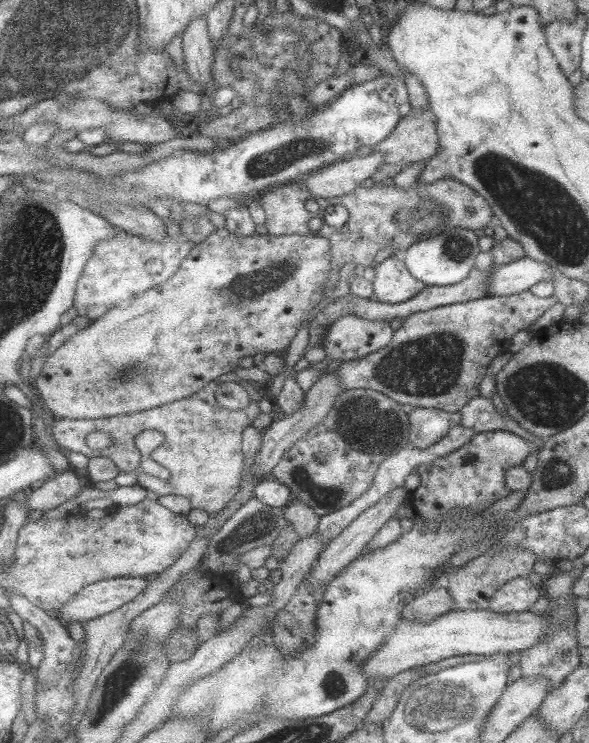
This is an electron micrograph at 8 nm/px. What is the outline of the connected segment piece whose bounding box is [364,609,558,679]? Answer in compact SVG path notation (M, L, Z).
M456 610L450 611L431 623L412 621L403 618L398 631L382 645L372 657L364 672L368 678L394 678L416 666L426 666L453 656L467 654L520 653L540 644L540 639L556 631L556 622L547 613L536 614L530 610L514 613L498 613L494 610Z

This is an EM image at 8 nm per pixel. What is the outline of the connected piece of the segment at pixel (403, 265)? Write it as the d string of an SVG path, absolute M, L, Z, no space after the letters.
M390 257L376 268L375 295L381 302L404 303L418 297L427 283L410 271L405 260Z

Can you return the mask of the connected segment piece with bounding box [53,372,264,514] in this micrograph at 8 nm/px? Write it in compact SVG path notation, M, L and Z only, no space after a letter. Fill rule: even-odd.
M232 372L215 380L191 397L152 410L100 419L55 419L53 434L61 447L81 452L90 458L97 456L112 458L118 463L121 472L134 473L142 467L145 457L138 447L138 436L147 430L160 430L168 436L168 439L152 455L162 466L169 468L173 475L166 480L152 474L140 474L138 478L140 485L161 496L176 494L186 497L190 499L194 509L202 509L210 514L221 513L237 498L242 489L247 457L244 450L244 432L262 414L260 408L262 399L264 399L262 392L254 388L252 383L244 381L237 372ZM224 382L244 384L252 394L251 404L245 409L237 410L220 405L216 400L216 392ZM98 430L112 436L113 443L107 449L92 448L88 444L88 436Z

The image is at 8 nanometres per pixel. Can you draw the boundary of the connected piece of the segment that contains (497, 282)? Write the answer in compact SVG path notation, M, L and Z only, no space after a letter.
M529 257L499 266L491 275L489 297L511 296L529 290L538 282L554 282L550 265Z

